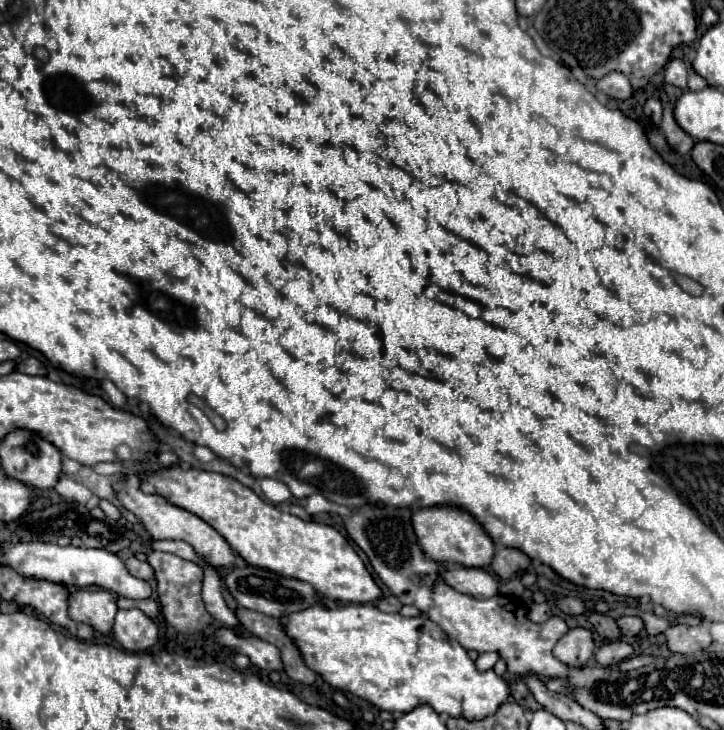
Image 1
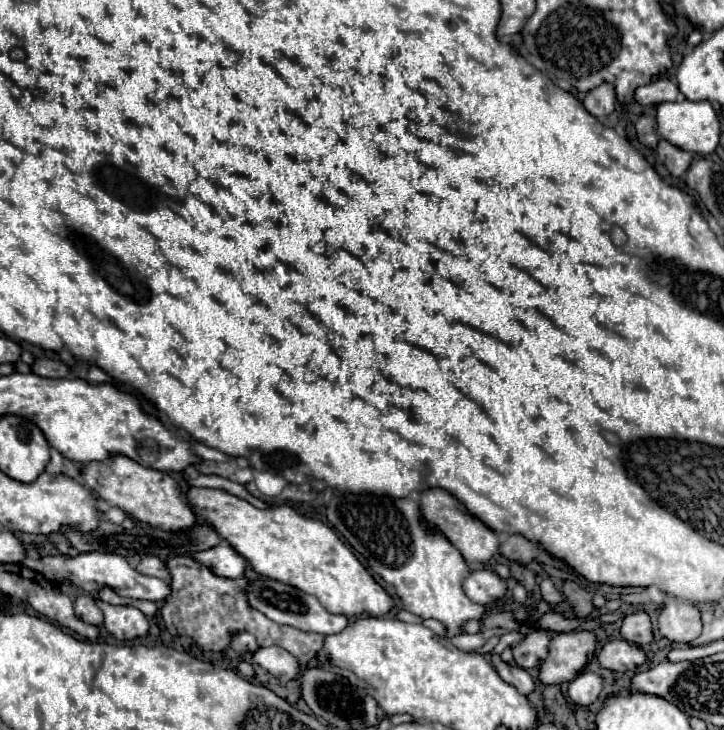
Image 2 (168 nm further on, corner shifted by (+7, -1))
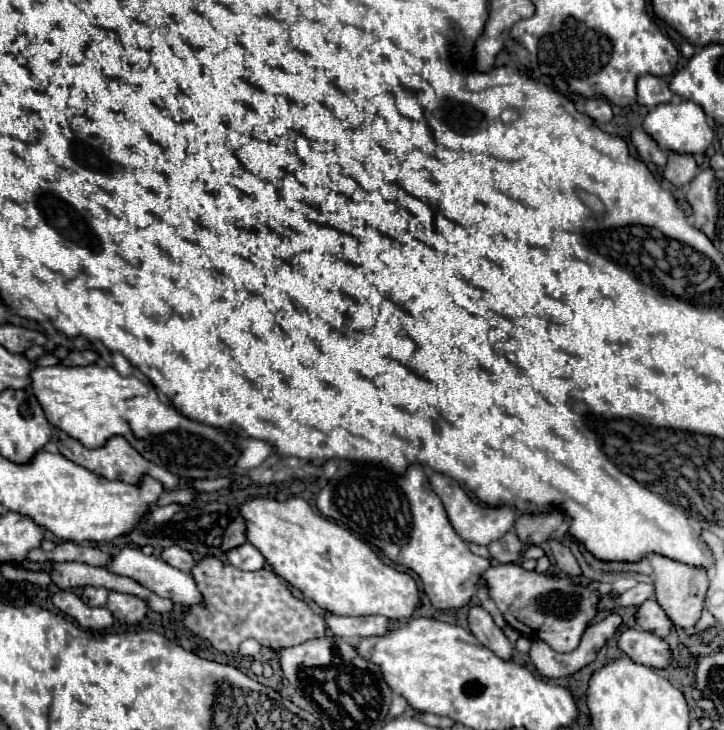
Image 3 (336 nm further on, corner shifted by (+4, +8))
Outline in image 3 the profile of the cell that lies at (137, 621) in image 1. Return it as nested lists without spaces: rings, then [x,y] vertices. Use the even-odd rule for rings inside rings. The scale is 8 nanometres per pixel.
[[[110,591],[106,608],[124,624],[138,624],[146,616],[146,602],[132,594]]]

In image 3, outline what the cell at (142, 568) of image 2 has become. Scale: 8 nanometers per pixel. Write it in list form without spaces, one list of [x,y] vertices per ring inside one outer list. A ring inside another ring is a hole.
[[[180,546],[164,548],[164,552],[162,552],[162,560],[168,562],[170,566],[178,568],[178,570],[184,570],[184,572],[190,572],[190,570],[196,566],[194,556],[192,556],[188,550],[180,548]]]

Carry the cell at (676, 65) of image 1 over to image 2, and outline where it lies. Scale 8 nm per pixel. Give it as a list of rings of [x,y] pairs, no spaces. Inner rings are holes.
[[[659,77],[655,81],[651,81],[649,85],[643,85],[635,91],[635,99],[643,105],[655,105],[655,103],[663,103],[663,101],[677,101],[679,99],[679,89],[677,83],[667,79],[667,77]]]

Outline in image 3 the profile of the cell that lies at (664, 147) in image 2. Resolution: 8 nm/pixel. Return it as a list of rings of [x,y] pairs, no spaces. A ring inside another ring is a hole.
[[[668,152],[668,164],[662,174],[668,182],[682,188],[696,176],[696,172],[698,172],[698,164],[694,162],[694,158],[690,154]]]

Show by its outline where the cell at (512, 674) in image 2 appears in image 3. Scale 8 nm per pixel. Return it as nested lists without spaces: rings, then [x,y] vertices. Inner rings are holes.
[[[470,606],[468,610],[468,626],[470,632],[494,654],[504,660],[512,658],[512,644],[504,636],[504,632],[494,624],[492,616],[482,606]]]

